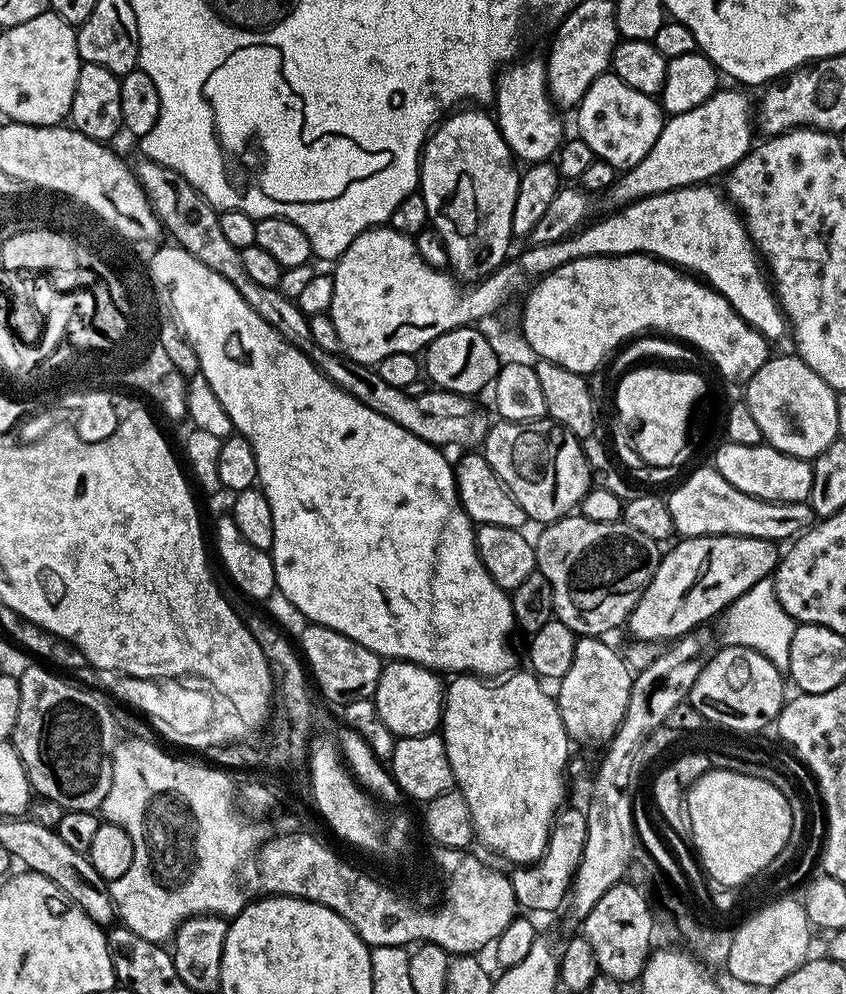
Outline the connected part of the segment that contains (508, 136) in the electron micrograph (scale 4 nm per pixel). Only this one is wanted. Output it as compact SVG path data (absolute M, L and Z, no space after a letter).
M520 58L515 62L509 63L495 77L495 104L494 119L500 127L502 138L508 143L509 150L517 161L524 160L525 165L542 164L551 161L559 153L560 145L566 139L566 133L564 133L564 124L560 121L561 113L556 105L552 103L552 97L548 94L548 69L543 59L523 60L523 58Z

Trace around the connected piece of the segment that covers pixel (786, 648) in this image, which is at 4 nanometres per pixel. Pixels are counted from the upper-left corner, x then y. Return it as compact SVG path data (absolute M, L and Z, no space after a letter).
M771 579L758 582L746 590L723 613L725 645L733 648L753 648L762 653L782 674L787 673L790 666L790 638L794 638L797 621L793 620L786 610L782 610L782 602L778 602L776 590Z

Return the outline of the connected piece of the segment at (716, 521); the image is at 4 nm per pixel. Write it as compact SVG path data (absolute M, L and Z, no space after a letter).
M715 466L696 468L672 493L667 493L672 527L681 537L745 536L773 542L791 541L817 523L811 503L802 500L763 500L738 490Z

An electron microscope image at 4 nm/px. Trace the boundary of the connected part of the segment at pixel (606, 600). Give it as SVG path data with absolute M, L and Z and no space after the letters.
M582 514L564 516L553 524L545 524L539 529L540 537L535 537L536 566L550 582L550 590L554 594L554 616L577 637L603 637L616 627L623 625L628 615L638 606L646 586L654 578L660 565L662 548L659 543L628 524L617 522L594 522Z

